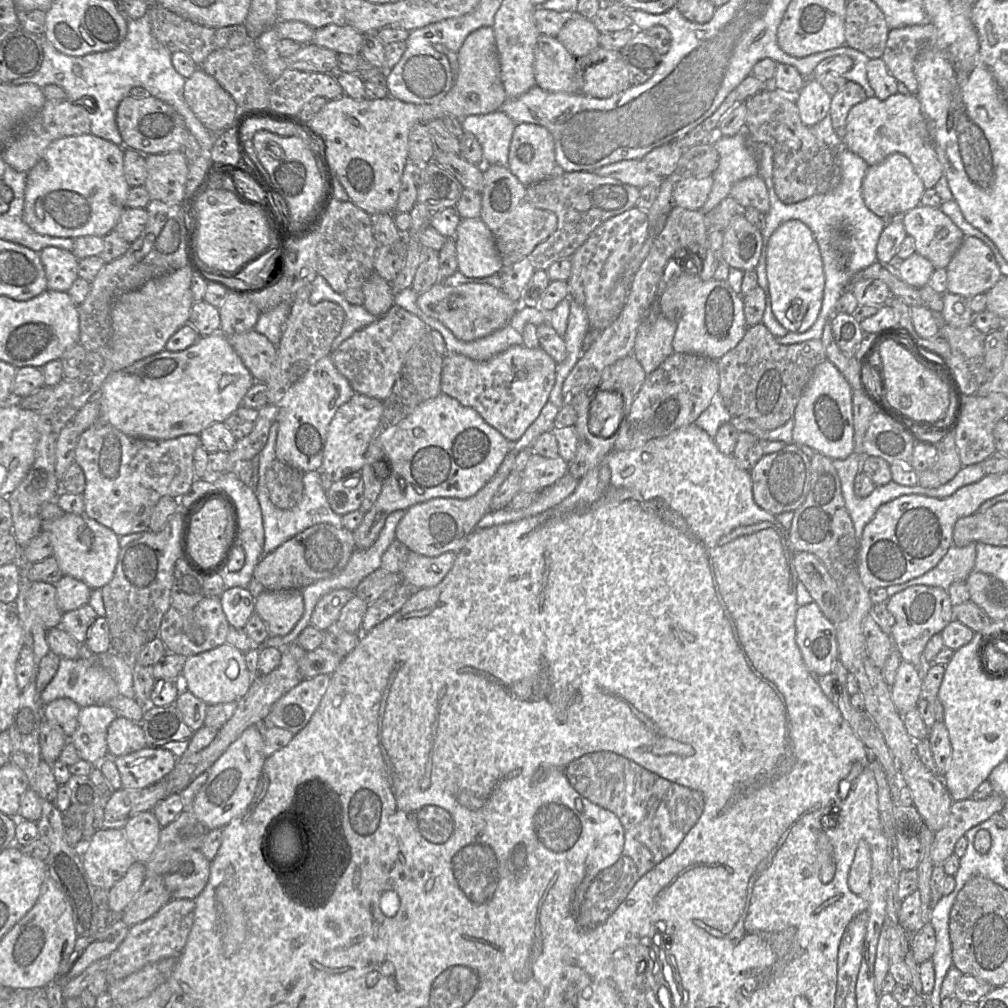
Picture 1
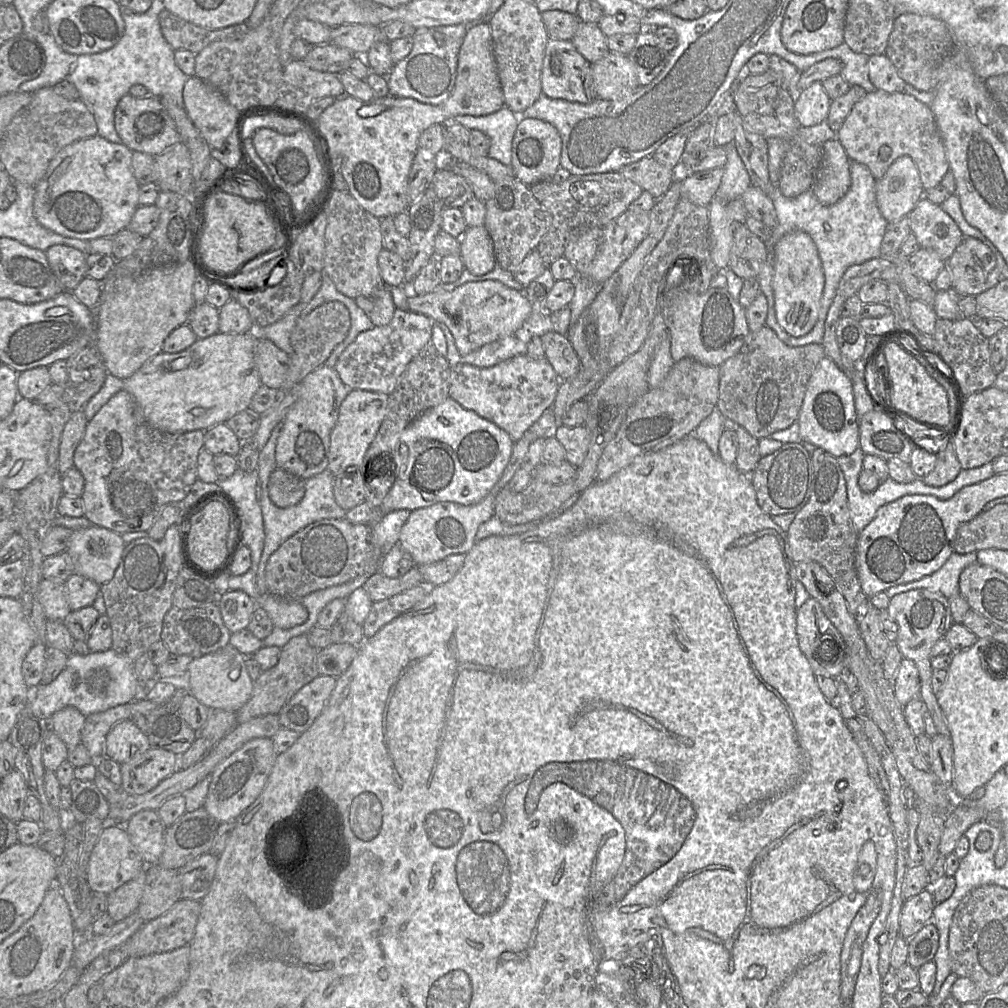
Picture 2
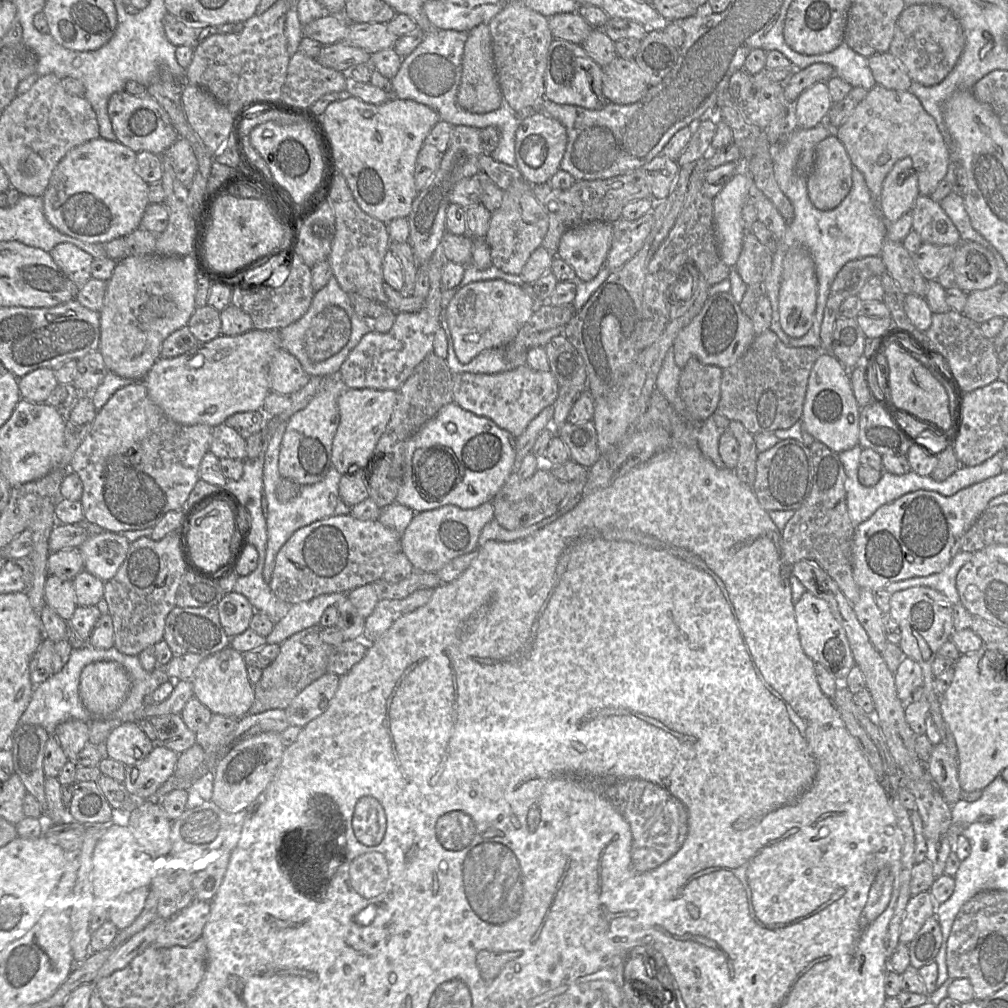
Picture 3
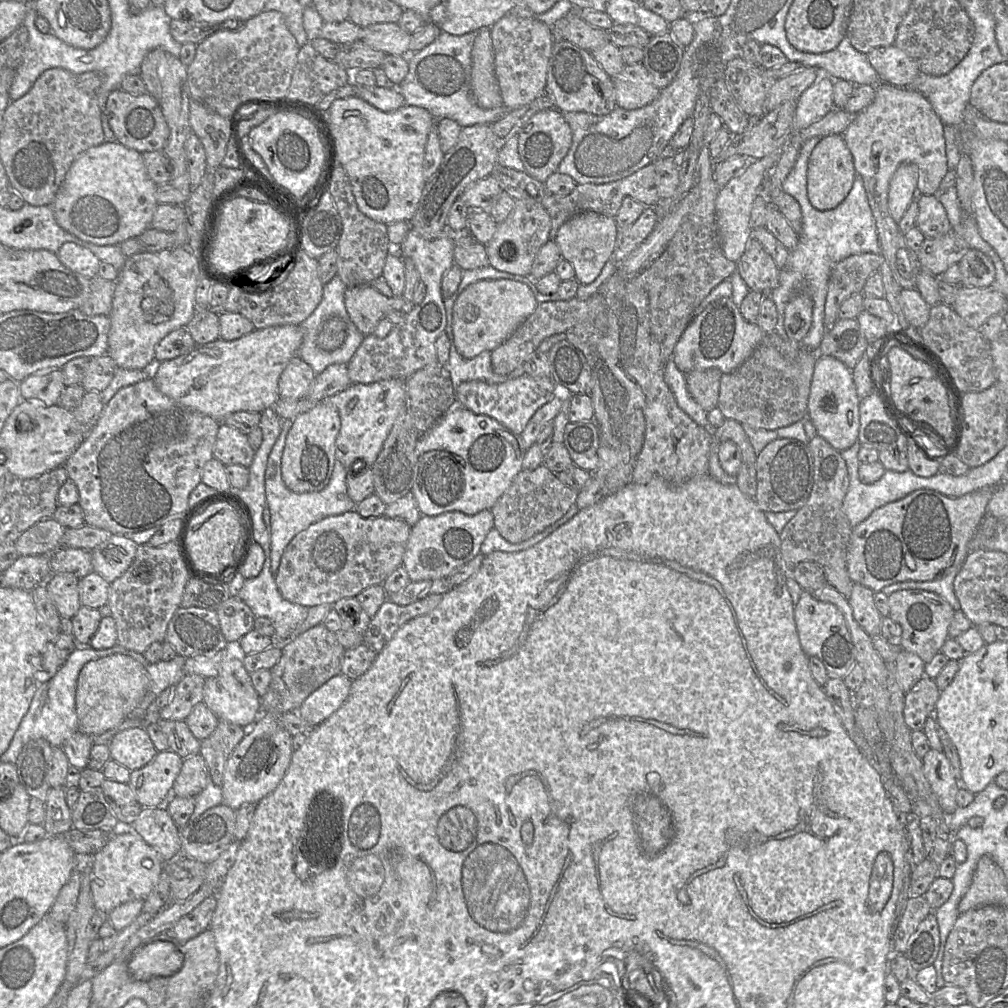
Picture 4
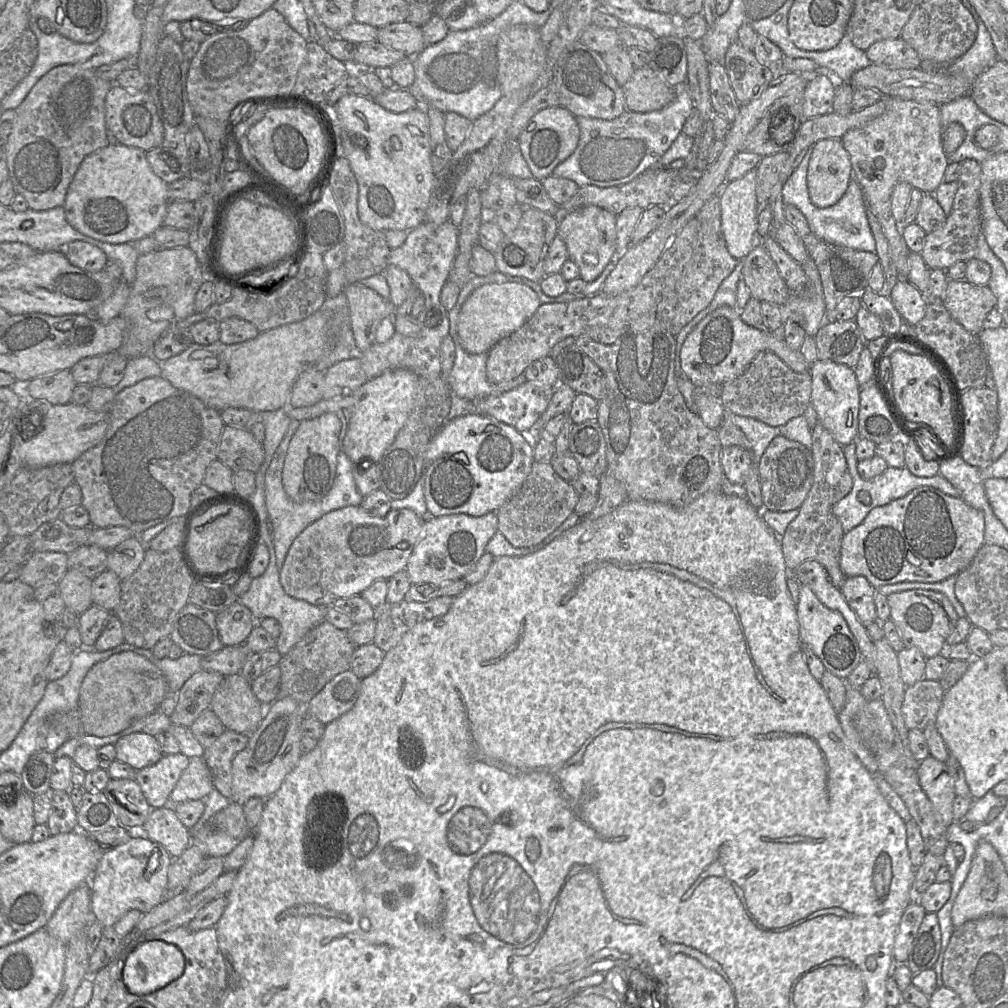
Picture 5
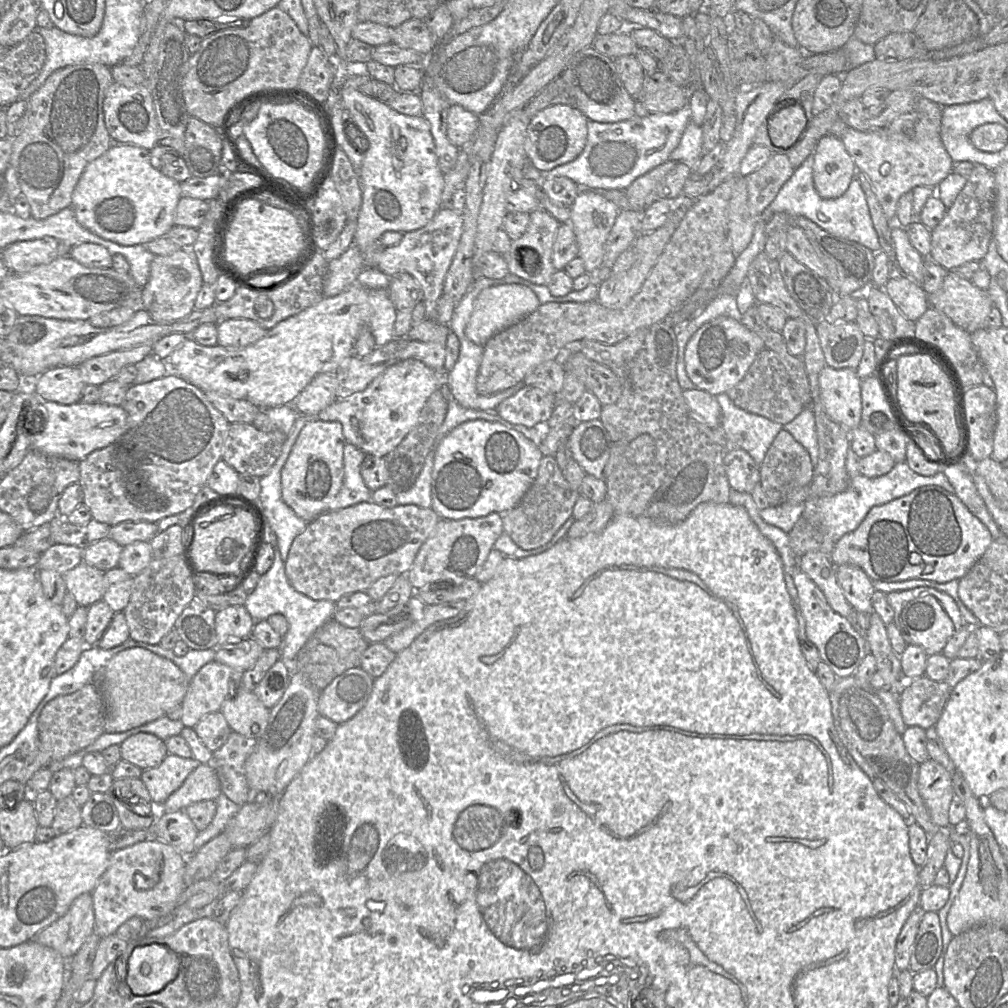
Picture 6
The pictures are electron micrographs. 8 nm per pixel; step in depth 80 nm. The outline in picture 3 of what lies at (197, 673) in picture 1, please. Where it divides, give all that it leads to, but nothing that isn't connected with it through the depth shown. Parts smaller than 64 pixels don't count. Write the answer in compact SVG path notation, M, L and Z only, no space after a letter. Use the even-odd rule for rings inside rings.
M231 646L204 657L191 679L194 696L213 714L242 718L248 714L254 701L254 686L248 678L246 666L244 655Z

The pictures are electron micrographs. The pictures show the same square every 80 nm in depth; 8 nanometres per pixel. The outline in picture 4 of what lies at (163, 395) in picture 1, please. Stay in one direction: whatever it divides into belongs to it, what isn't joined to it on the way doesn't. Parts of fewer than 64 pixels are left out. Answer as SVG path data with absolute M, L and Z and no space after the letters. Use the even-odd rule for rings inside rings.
M300 325L271 326L255 329L242 337L225 341L217 339L204 345L196 345L190 352L154 365L151 377L158 390L180 405L202 412L217 421L222 421L228 414L238 411L262 413L272 410L280 398L278 382L280 375L290 360L298 356L303 340Z

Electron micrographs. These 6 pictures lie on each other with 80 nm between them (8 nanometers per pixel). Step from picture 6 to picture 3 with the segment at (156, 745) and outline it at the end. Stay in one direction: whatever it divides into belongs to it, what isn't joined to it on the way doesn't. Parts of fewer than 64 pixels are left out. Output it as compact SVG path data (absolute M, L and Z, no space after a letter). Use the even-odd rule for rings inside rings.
M136 721L115 727L105 740L106 755L125 766L140 763L154 748L154 743Z

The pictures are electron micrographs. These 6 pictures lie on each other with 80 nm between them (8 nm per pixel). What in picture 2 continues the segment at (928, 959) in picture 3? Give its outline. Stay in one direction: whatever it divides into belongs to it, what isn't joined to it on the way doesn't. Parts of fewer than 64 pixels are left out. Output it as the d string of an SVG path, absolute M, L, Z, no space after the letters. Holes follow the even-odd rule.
M928 922L908 941L908 962L914 969L932 961L939 947L939 933L933 922Z

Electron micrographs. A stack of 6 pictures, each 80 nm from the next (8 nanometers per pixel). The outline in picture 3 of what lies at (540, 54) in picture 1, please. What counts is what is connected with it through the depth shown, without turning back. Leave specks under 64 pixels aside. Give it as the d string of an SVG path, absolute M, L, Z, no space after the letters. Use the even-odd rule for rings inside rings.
M553 39L547 54L544 97L557 104L580 106L590 110L602 109L608 101L602 92L603 69L581 44Z

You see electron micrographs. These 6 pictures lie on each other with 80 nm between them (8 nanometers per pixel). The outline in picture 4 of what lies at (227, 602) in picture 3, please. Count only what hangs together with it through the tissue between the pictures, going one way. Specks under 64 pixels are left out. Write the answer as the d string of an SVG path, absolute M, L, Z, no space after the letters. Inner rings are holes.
M231 596L217 610L220 628L229 646L253 629L255 616L250 607L238 596Z

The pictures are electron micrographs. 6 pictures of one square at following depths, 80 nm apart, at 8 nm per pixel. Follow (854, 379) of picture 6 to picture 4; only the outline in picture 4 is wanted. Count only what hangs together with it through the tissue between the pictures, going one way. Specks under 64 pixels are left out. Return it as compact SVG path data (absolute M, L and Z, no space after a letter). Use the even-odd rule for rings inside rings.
M818 353L810 385L807 414L817 435L840 452L858 441L860 400L853 381L852 370L835 357Z

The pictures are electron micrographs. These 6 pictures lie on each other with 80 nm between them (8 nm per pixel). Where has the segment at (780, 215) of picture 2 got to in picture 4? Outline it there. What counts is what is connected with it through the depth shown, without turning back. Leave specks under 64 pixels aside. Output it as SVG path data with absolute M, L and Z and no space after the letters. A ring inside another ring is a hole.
M814 137L803 144L793 169L783 182L782 190L792 196L800 206L802 230L796 248L789 253L786 266L780 269L778 286L766 294L775 303L778 315L782 316L787 303L796 293L804 291L810 295L813 300L812 323L806 336L799 342L802 348L810 350L818 350L825 333L825 299L834 265L851 255L881 252L875 219L861 177L856 176L849 194L836 208L819 211L811 205L807 196L808 162L817 140L821 138L823 137Z

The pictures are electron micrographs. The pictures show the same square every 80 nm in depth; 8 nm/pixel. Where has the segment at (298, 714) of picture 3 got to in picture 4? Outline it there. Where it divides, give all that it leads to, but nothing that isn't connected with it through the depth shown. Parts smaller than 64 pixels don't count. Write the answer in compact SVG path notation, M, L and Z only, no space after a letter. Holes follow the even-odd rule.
M337 674L310 694L297 713L312 728L321 724L347 699L352 681L343 674Z

